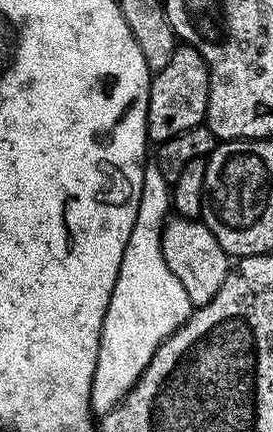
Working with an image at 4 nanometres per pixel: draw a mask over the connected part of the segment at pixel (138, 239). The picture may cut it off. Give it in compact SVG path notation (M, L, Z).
M154 162L145 163L138 218L134 222L134 230L130 230L130 238L122 246L114 272L110 306L103 319L99 360L91 386L92 409L97 415L103 416L124 400L146 366L150 366L150 358L154 358L158 346L173 336L194 311L194 305L186 294L186 286L182 286L166 262L164 246L160 241L160 233L164 231L170 216L171 203L169 182L162 178Z

